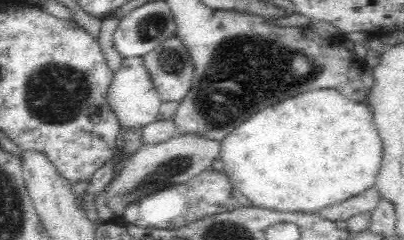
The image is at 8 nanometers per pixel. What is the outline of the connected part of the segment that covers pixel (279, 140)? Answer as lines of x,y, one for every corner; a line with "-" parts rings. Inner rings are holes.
317,88
317,90
307,90
299,92
291,98
283,98
277,104
265,106
263,110
255,112
247,120
239,123
223,140
220,140
220,149
218,159
223,161
222,174
227,177
232,189
239,189
241,194
245,195
247,200
251,200
253,206
273,208
275,210
293,210
295,212
305,211
313,212
319,207
339,202
343,199
355,196
358,192
367,190
375,184
375,176
379,172
379,167
383,156
383,143
379,134
379,129
375,125
374,113
367,102
354,102
347,95
333,88

